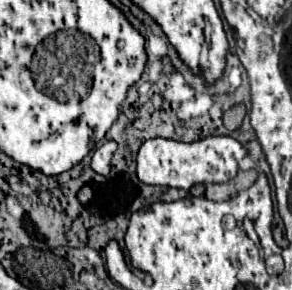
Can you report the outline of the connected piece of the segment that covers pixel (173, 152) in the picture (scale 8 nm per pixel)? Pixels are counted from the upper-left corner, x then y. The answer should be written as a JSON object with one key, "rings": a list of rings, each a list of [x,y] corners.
{"rings":[[[156,137],[141,145],[136,173],[139,180],[148,185],[189,190],[195,184],[232,181],[238,173],[238,161],[244,155],[246,149],[232,137],[206,137],[194,143]]]}

